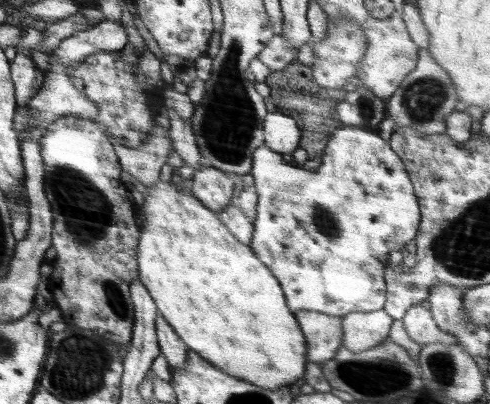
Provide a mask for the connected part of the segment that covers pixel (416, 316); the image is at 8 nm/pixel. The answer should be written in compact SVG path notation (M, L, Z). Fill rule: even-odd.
M423 305L412 306L406 316L401 319L407 334L413 342L417 342L422 348L427 344L440 342L448 338L434 321L431 310Z

